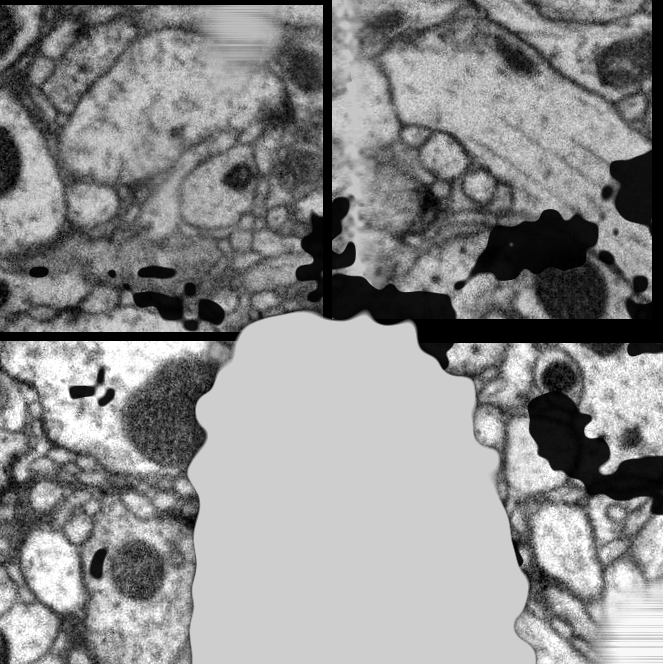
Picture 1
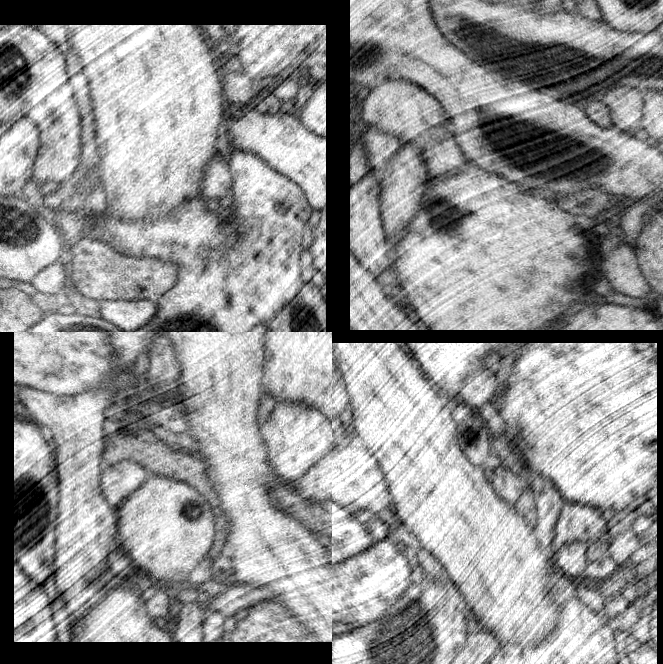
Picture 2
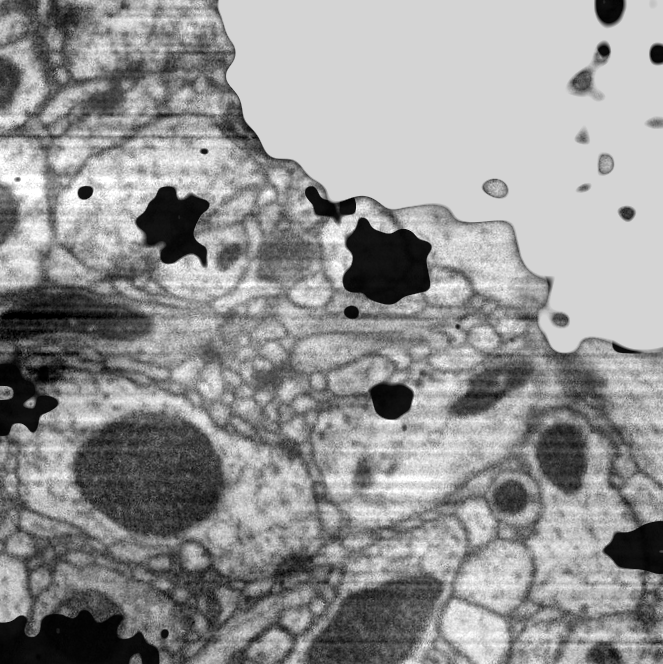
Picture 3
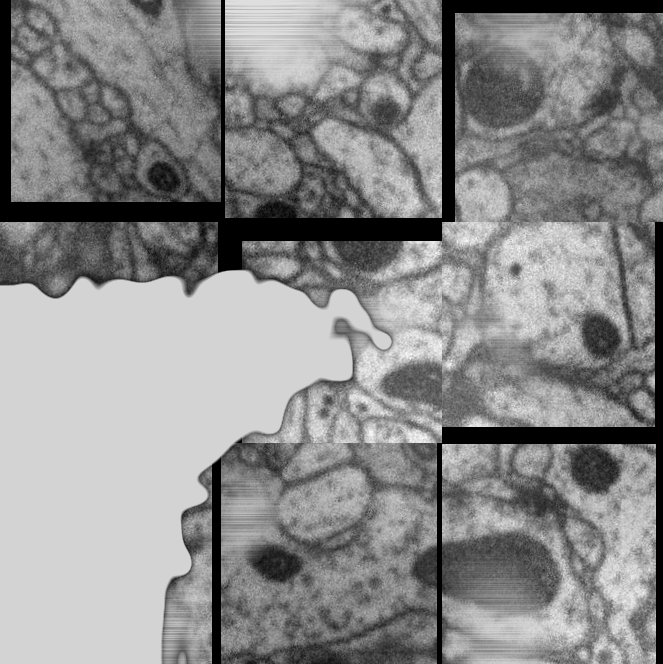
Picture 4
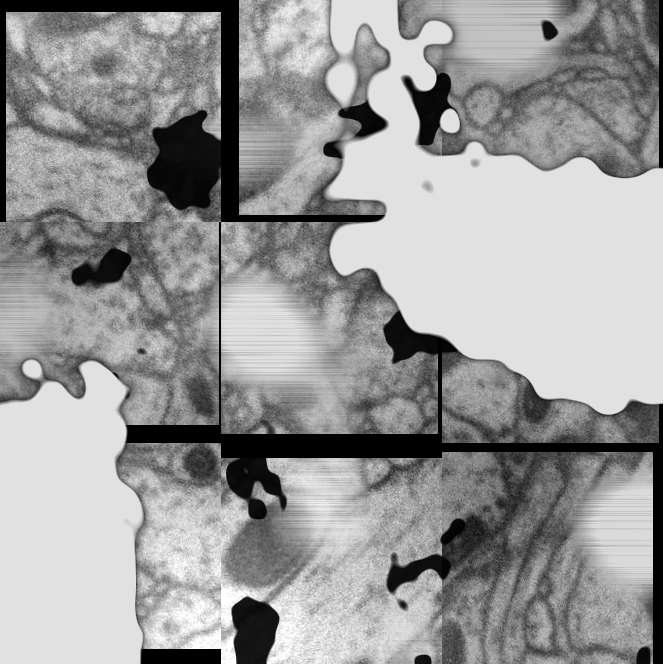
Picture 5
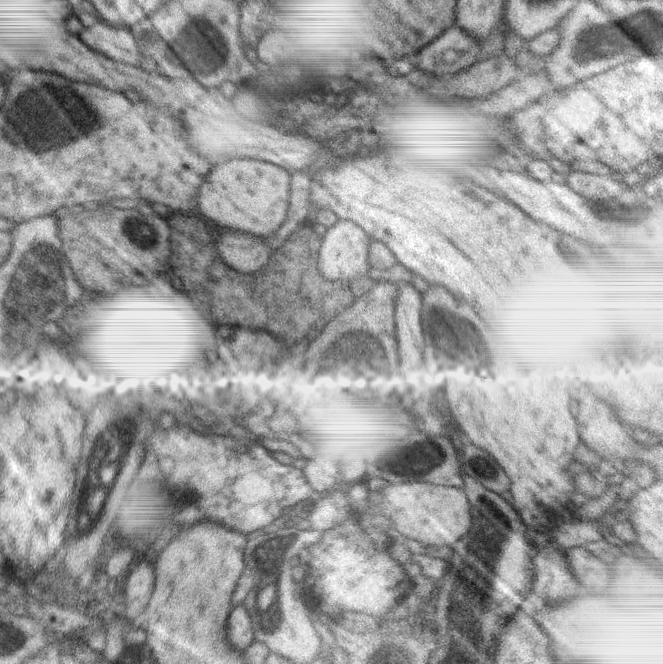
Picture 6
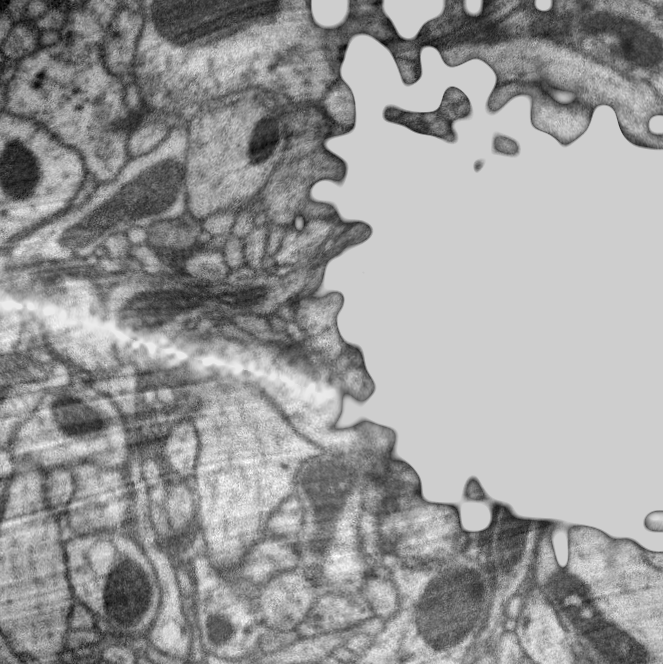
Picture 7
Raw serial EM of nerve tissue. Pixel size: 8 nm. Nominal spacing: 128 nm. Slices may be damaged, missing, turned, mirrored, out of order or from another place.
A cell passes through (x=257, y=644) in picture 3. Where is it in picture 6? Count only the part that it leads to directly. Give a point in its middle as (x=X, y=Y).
(x=238, y=625)

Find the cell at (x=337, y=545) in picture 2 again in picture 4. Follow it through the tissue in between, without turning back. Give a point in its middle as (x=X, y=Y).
(x=382, y=173)

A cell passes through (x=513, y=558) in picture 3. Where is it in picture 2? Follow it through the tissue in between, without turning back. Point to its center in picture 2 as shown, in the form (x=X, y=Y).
(x=351, y=476)

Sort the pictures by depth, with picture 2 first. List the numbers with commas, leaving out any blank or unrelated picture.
2, 4, 7, 6, 5, 1, 3

